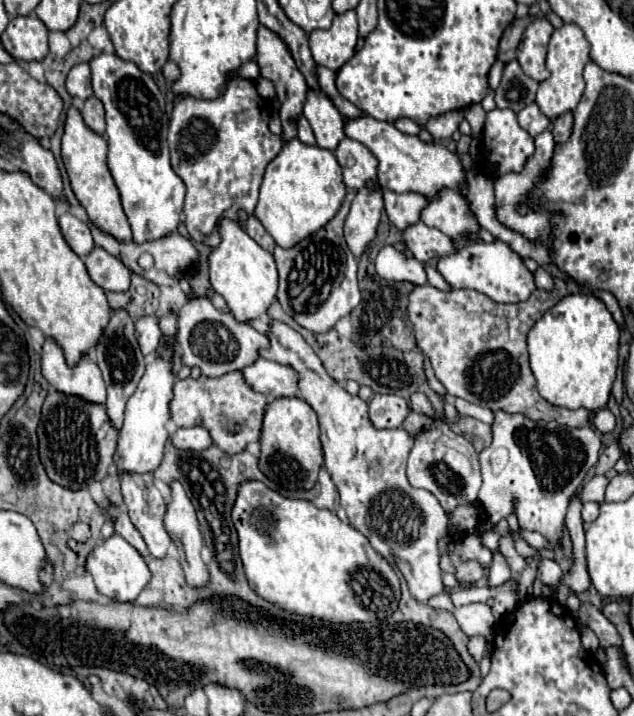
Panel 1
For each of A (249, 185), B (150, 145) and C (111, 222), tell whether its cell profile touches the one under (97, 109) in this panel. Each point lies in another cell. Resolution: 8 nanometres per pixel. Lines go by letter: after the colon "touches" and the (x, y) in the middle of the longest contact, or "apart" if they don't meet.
A: apart
B: touches (104, 111)
C: touches (89, 126)

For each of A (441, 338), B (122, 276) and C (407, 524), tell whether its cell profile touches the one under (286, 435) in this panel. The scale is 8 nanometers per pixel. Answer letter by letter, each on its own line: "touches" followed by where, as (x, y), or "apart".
A: apart
B: apart
C: touches (318, 425)

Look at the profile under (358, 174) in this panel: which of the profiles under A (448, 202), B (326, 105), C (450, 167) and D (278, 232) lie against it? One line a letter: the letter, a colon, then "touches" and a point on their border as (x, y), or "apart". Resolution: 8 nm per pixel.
A: apart
B: touches (338, 142)
C: touches (369, 152)
D: touches (341, 170)

